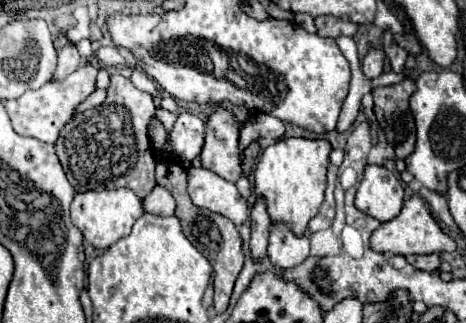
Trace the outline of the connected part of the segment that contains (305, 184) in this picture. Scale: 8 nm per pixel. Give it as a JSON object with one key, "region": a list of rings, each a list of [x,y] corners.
{"region":[[[280,138],[272,146],[264,148],[262,156],[256,164],[256,196],[264,196],[268,200],[268,214],[272,220],[288,220],[296,232],[304,232],[308,228],[308,220],[316,216],[322,200],[324,200],[324,188],[326,188],[326,168],[330,164],[330,142],[324,138],[312,140],[312,138]]]}

